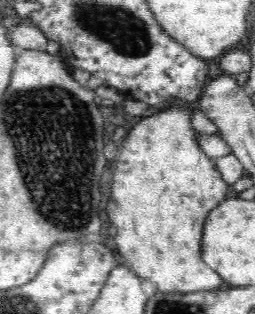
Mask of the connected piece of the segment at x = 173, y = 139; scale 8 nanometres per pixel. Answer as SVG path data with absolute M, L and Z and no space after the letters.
M170 102L154 115L142 117L138 123L134 123L116 155L110 195L106 203L108 219L117 233L112 239L112 247L118 249L132 272L140 279L156 284L158 291L204 291L226 285L200 257L199 241L204 218L231 192L230 186L216 168L215 159L208 156L200 146L199 133L192 126L192 117L197 112L201 113L198 103Z

